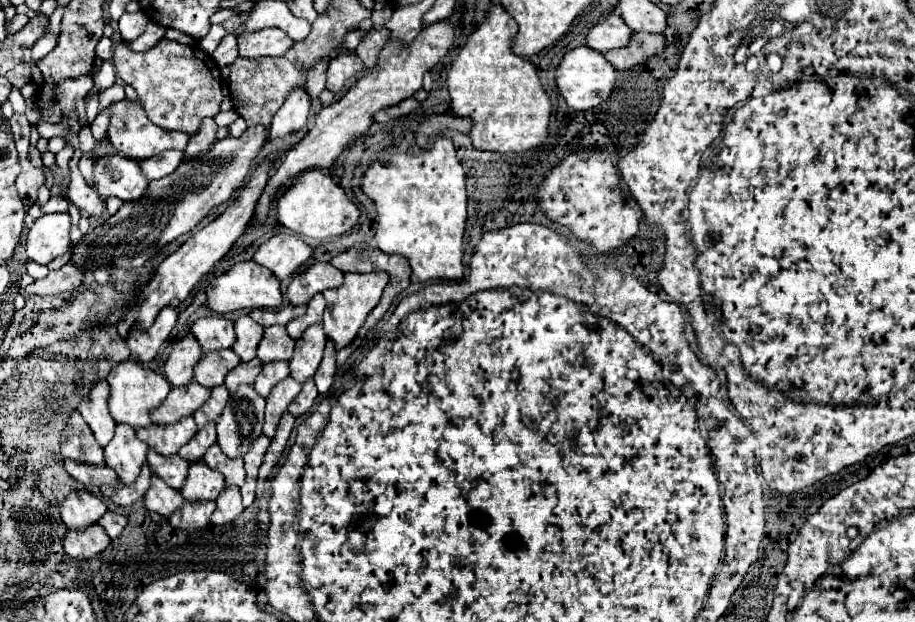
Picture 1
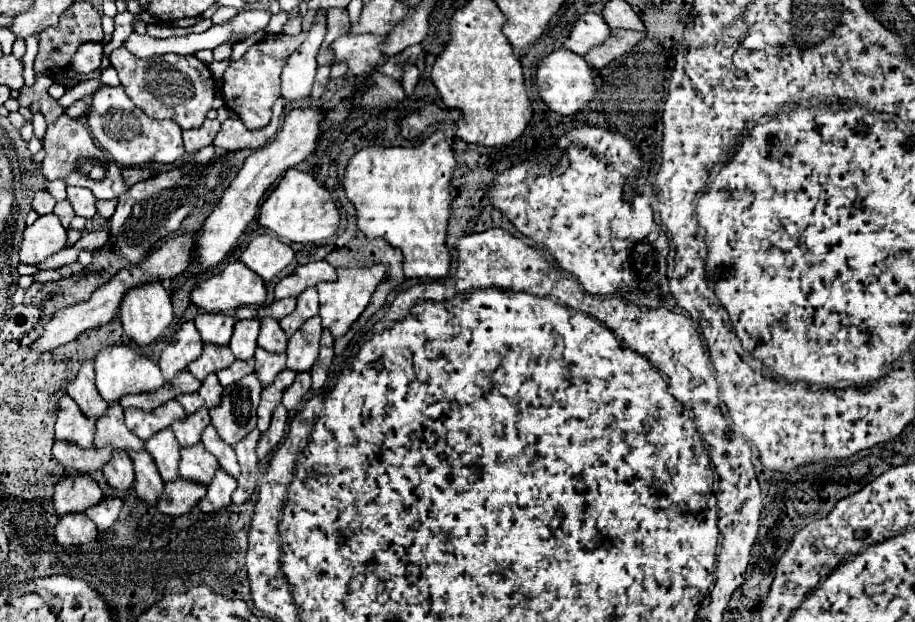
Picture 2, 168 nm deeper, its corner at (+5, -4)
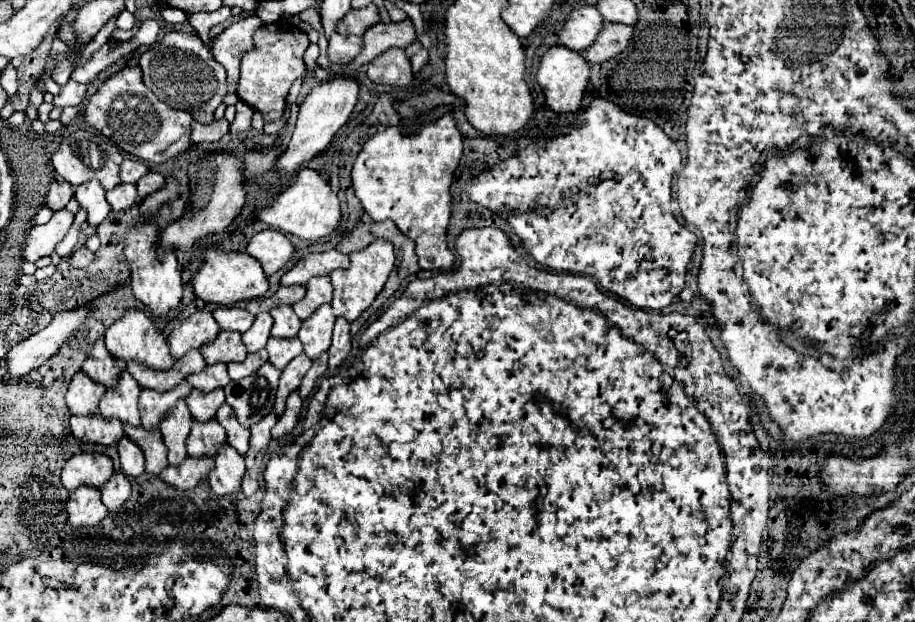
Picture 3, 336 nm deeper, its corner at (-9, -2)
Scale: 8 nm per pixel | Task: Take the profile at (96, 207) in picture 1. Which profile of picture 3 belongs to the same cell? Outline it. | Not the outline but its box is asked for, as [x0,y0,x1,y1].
[76,180,112,226]

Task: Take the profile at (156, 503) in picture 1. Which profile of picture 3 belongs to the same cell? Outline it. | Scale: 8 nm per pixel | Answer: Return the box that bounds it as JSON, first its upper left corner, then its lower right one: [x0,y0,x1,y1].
[124,426,168,476]

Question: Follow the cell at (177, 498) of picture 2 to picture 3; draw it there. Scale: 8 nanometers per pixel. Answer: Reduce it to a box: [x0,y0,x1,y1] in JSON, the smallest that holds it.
[160,458,214,490]

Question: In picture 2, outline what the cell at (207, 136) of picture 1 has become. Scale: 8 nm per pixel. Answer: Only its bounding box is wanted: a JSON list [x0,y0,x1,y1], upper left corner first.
[182,120,220,154]

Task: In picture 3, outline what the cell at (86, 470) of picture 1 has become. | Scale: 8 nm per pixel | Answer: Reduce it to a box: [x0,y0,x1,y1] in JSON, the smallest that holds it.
[70,414,124,446]

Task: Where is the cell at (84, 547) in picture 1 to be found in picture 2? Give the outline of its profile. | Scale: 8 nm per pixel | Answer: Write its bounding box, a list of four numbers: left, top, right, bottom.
[54,512,98,546]

